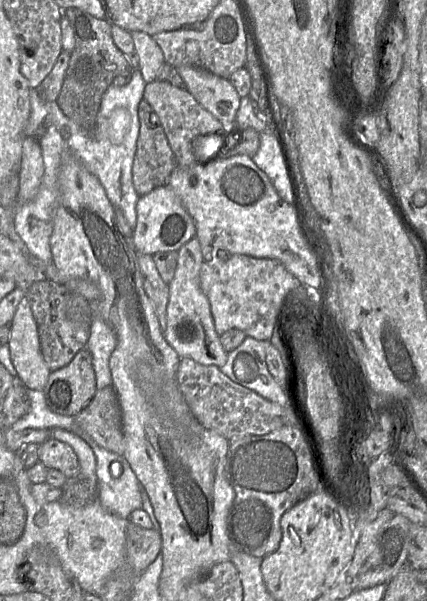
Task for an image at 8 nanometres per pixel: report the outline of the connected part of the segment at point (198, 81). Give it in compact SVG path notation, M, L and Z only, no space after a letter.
M192 66L176 69L189 93L222 123L224 130L231 130L236 126L235 117L241 97L228 79Z

